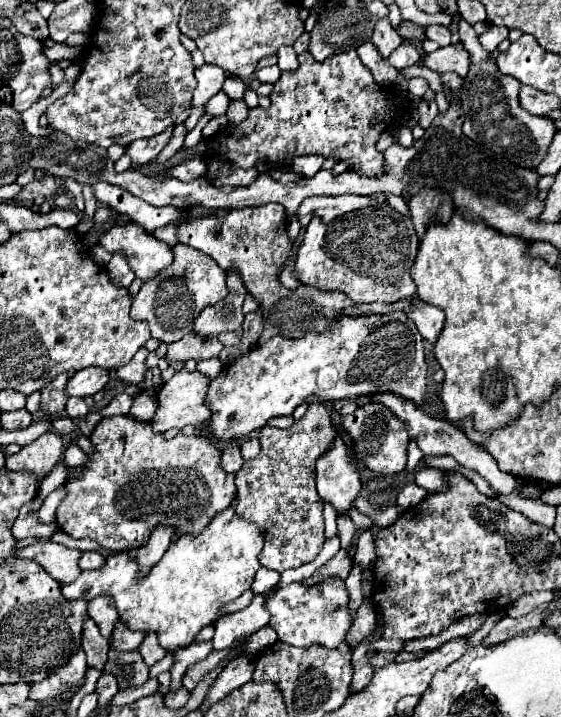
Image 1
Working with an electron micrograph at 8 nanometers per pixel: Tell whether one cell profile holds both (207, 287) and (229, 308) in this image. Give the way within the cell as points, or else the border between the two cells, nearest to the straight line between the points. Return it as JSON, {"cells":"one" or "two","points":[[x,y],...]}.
{"cells":"two","points":[[192,333],[194,321],[201,313],[201,310],[207,306],[215,305],[227,297],[226,279],[228,273]]}

